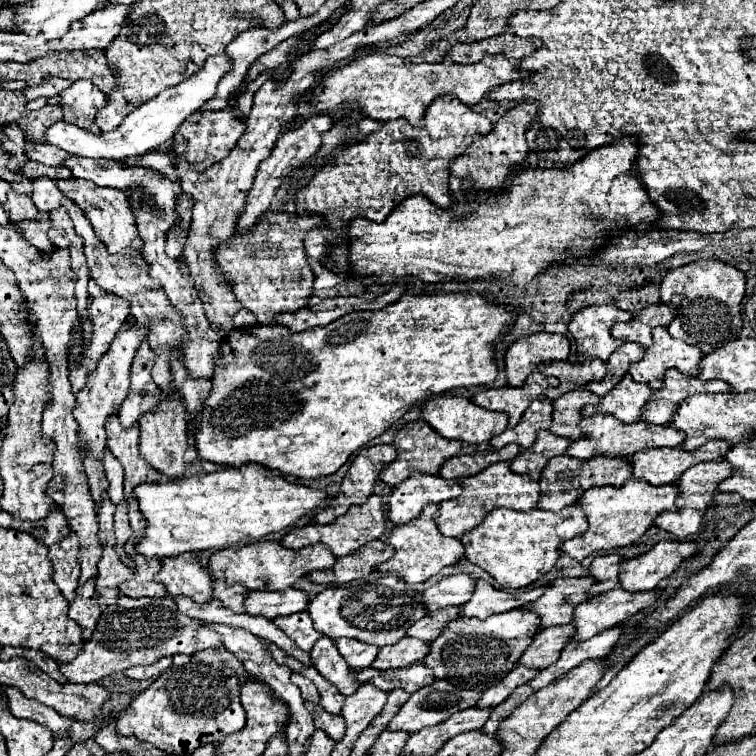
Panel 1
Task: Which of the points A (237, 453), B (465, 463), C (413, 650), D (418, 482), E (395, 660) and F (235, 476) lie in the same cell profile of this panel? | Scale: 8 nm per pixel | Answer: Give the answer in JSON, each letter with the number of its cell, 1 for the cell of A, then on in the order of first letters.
{"A":1,"B":2,"C":3,"D":4,"E":3,"F":5}

